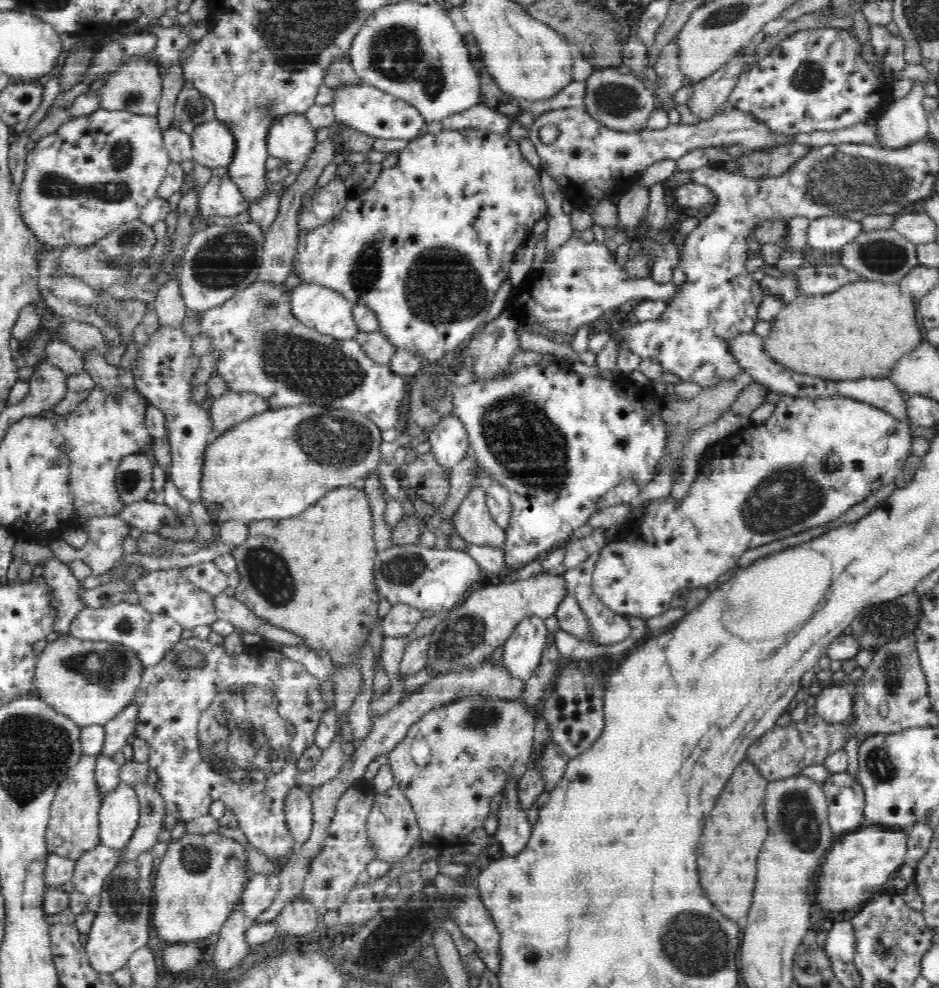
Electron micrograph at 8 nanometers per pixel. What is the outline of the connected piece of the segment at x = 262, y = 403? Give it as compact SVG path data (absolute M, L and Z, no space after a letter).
M234 391L226 392L218 397L211 406L218 436L235 424L240 424L270 409L270 403L263 396L254 393L235 393Z

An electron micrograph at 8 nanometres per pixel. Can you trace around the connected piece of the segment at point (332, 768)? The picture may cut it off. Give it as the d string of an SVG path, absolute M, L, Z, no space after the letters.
M350 710L346 716L342 716L338 722L338 734L334 740L323 749L323 753L317 764L307 771L299 771L297 774L297 785L307 785L314 789L334 782L347 762L344 754L344 746L354 740L354 730L350 723Z

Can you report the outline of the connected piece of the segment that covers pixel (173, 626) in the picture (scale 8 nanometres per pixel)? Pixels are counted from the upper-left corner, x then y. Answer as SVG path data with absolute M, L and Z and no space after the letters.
M119 602L99 609L83 608L71 622L68 636L79 641L104 642L108 646L124 646L138 660L142 669L158 668L167 652L180 642L182 629L170 617L152 614L140 605Z

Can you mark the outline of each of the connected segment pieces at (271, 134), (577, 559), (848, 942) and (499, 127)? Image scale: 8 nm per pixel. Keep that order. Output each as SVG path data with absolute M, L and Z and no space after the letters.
M285 114L274 119L266 130L266 150L272 158L285 161L289 171L299 174L315 148L315 134L303 114Z
M605 531L594 532L581 539L572 540L566 545L565 559L560 565L560 573L579 569L590 558L591 554L598 552L605 545Z
M851 921L836 923L824 937L826 941L822 950L830 960L840 960L850 964L855 957L854 930Z
M482 103L461 113L452 114L440 120L446 130L464 130L464 128L488 128L492 132L505 135L512 118L498 110L490 109Z

